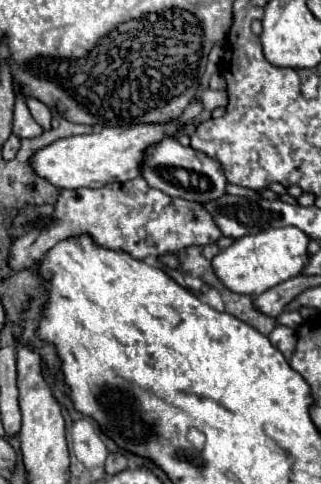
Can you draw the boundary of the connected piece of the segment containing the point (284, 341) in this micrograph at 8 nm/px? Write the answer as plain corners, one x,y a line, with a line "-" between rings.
276,325
274,331
268,335
272,345
286,357
290,359
292,357
292,351
296,347
296,331
290,329
290,327
284,327
284,325

